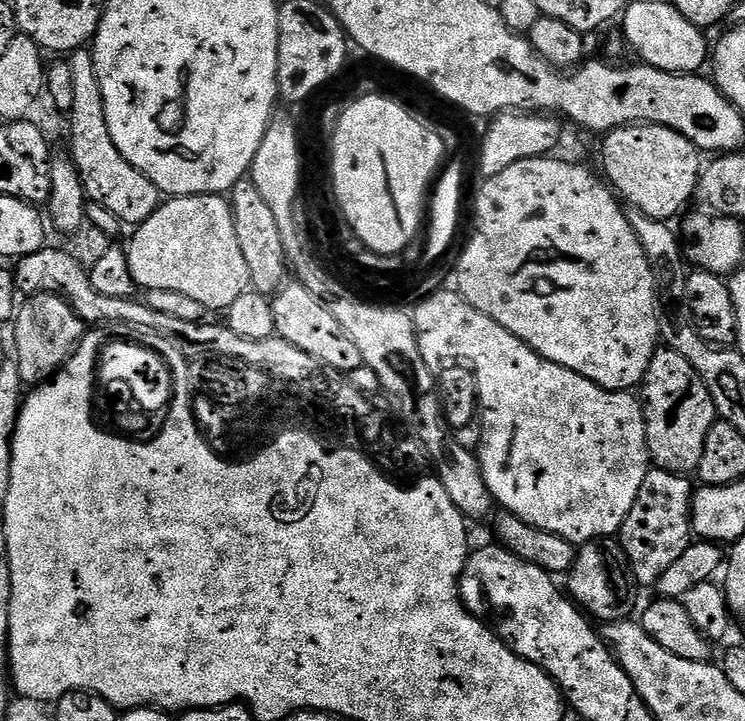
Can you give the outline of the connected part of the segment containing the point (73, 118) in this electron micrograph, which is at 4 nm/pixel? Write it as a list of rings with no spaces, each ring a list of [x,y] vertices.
[[[77,50],[71,53],[70,65],[73,72],[74,104],[71,112],[66,116],[68,125],[66,144],[72,147],[70,158],[82,178],[84,195],[91,203],[106,206],[106,210],[110,210],[110,214],[114,214],[114,218],[118,218],[121,225],[142,225],[146,222],[146,218],[150,218],[150,214],[159,210],[162,203],[161,190],[158,186],[154,186],[154,182],[150,182],[150,178],[143,176],[133,164],[126,162],[124,155],[114,146],[114,138],[110,138],[110,130],[106,126],[106,106],[102,102],[102,86],[94,70],[94,58],[91,51]]]

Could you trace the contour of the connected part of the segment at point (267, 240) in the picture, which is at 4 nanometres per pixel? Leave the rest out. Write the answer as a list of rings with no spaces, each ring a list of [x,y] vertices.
[[[251,178],[239,180],[232,187],[230,203],[234,214],[234,234],[238,234],[238,246],[242,248],[246,266],[250,270],[251,287],[264,296],[275,297],[289,279],[290,269],[284,257],[282,234],[278,234],[278,222],[274,222],[270,205],[262,194],[258,194],[258,186],[254,186]]]

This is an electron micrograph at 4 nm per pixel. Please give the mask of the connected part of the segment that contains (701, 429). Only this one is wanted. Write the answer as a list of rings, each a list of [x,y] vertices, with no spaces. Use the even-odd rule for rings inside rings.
[[[664,346],[652,356],[644,375],[642,391],[646,443],[651,463],[667,472],[695,473],[702,462],[702,446],[706,446],[706,434],[710,434],[710,426],[718,419],[710,390],[706,390],[694,366],[690,366],[682,354]]]

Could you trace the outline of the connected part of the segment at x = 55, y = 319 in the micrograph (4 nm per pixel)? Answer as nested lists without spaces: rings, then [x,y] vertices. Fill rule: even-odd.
[[[49,292],[27,297],[23,303],[15,309],[14,323],[11,325],[12,340],[16,343],[14,363],[20,371],[21,385],[39,386],[55,377],[73,359],[72,351],[86,336],[86,325],[68,301]]]

